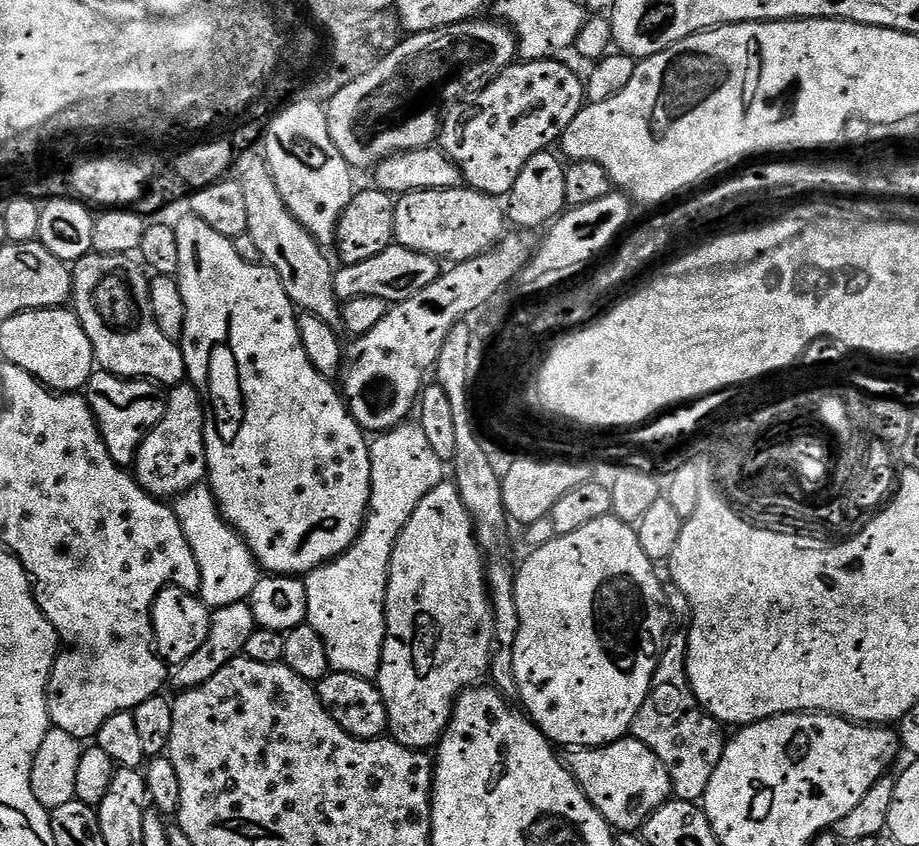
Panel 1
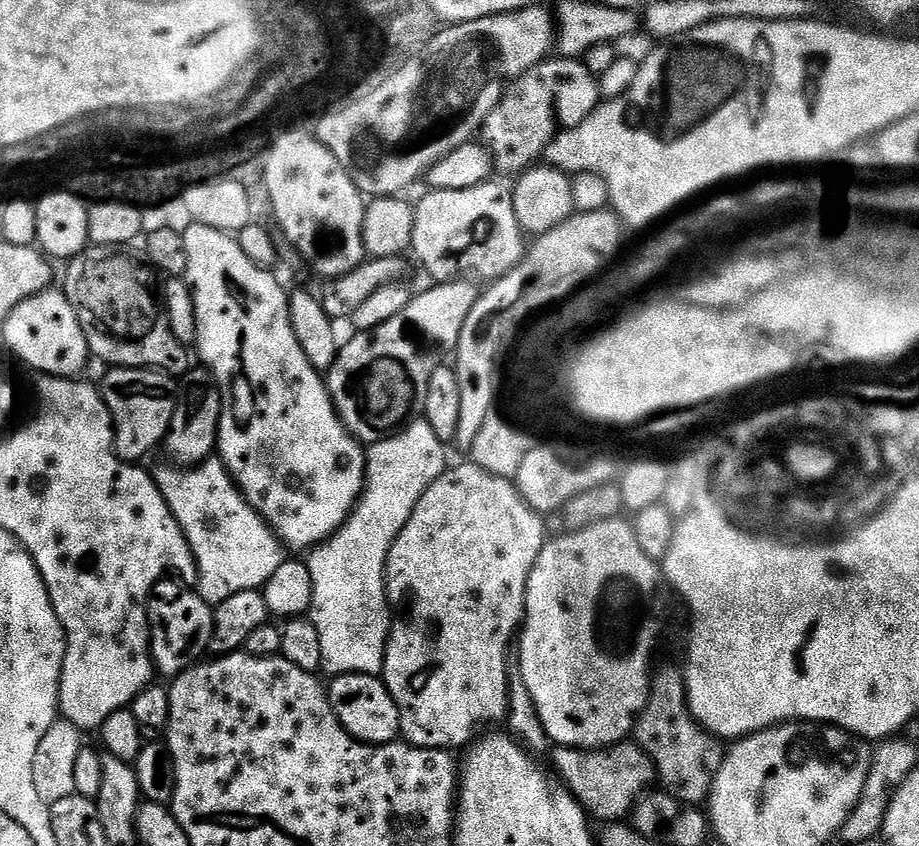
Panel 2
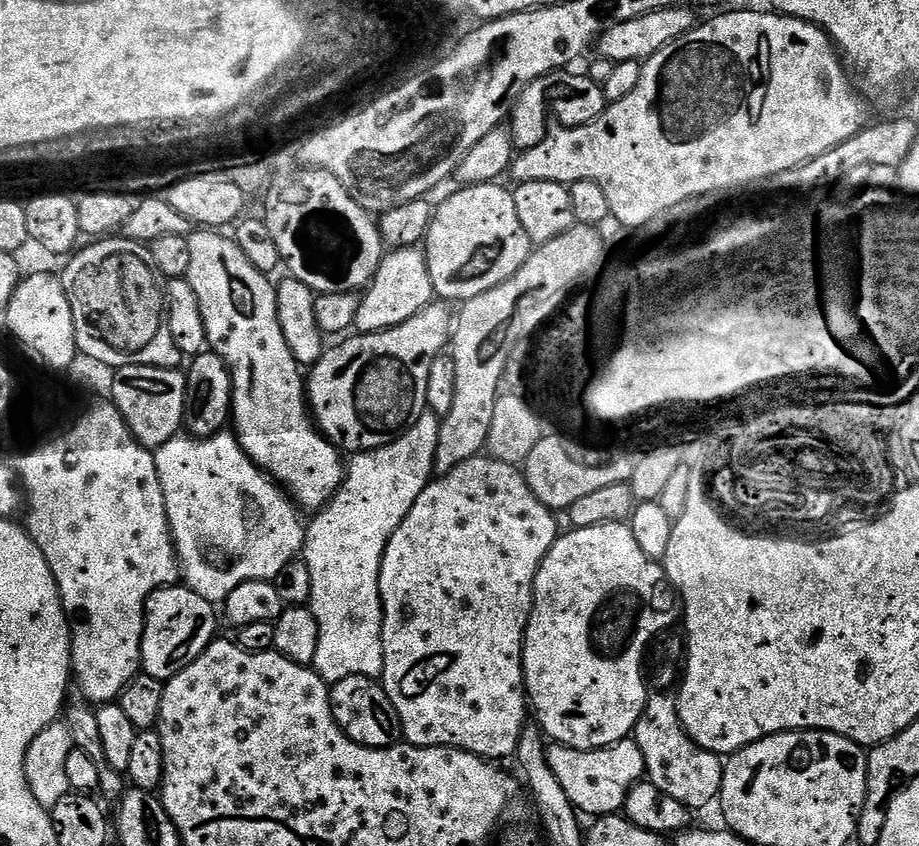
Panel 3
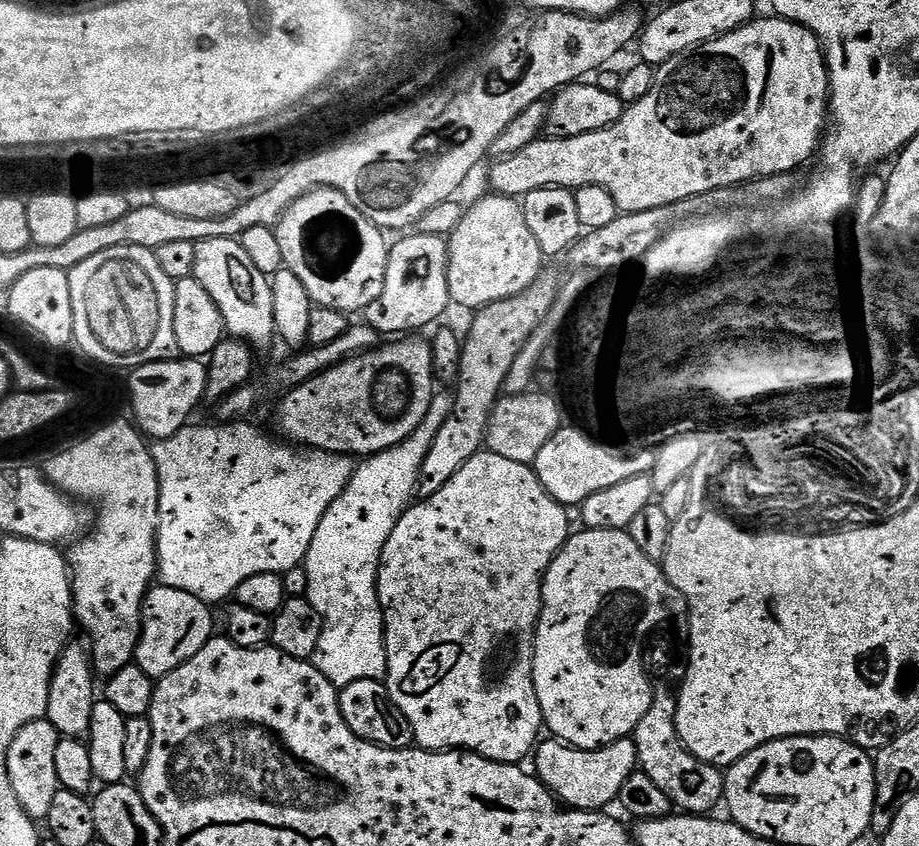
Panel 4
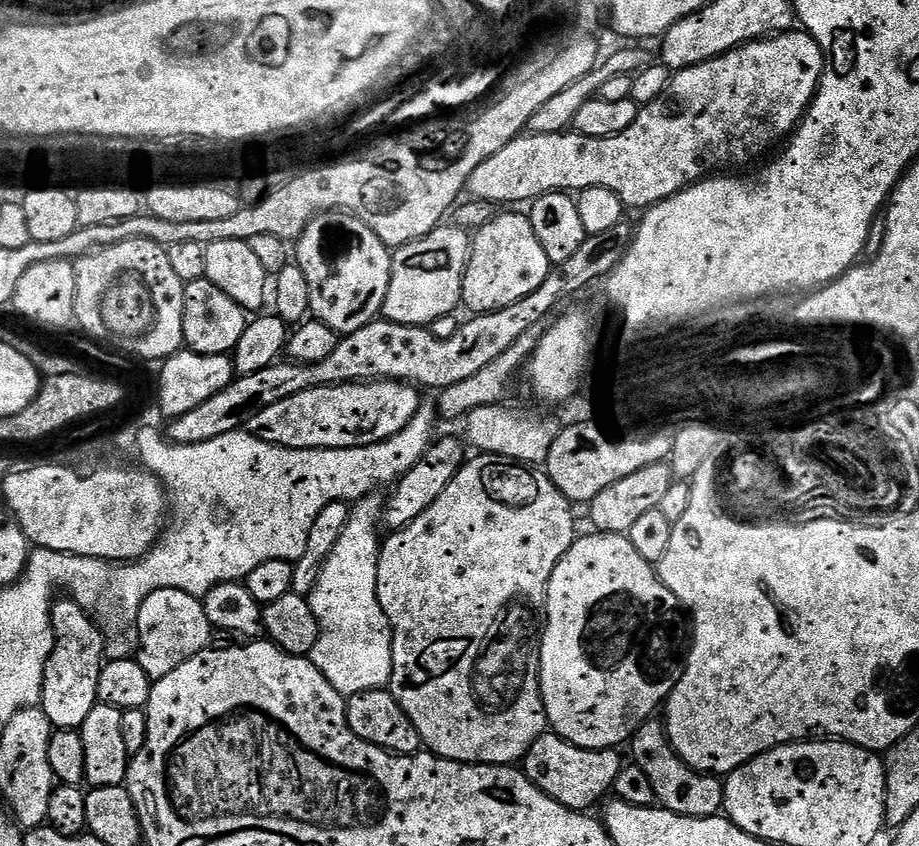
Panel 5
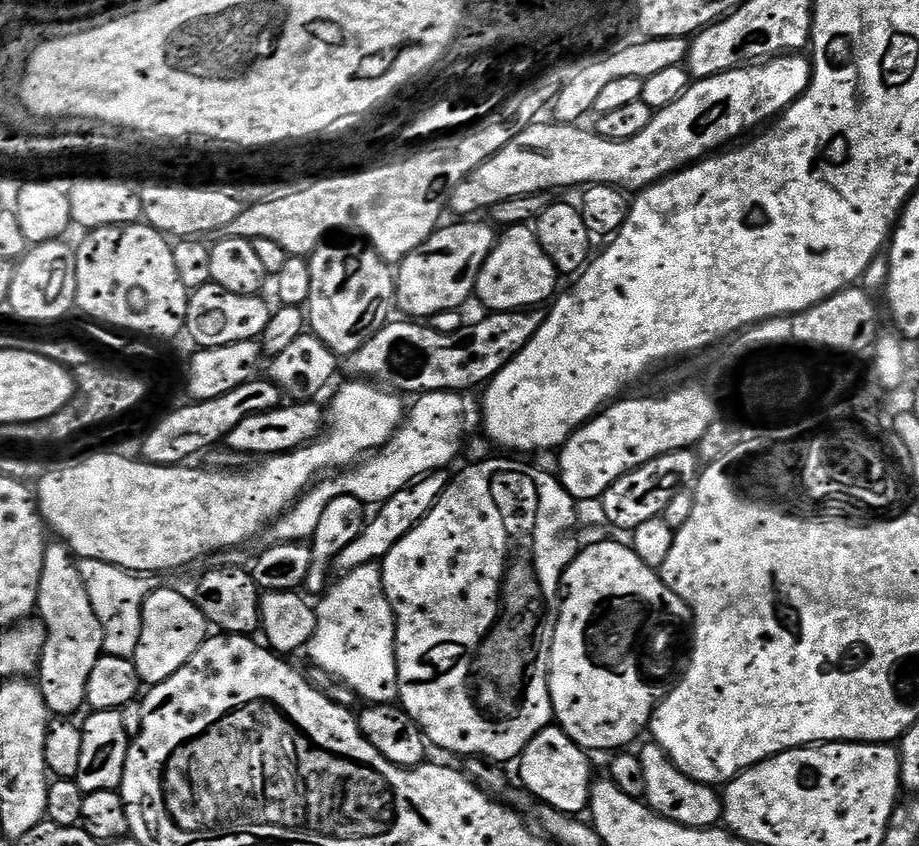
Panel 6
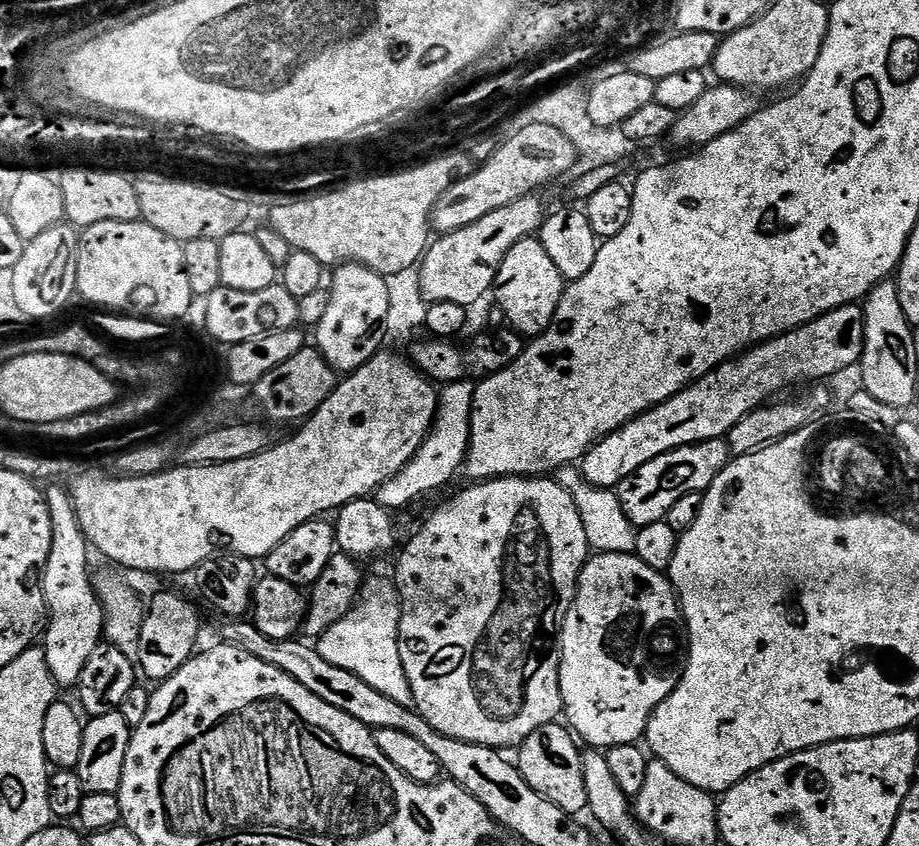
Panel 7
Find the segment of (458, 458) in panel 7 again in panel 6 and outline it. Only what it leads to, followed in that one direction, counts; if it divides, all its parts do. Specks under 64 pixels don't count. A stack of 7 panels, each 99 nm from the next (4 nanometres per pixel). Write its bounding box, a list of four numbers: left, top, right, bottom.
[274,392,466,544]

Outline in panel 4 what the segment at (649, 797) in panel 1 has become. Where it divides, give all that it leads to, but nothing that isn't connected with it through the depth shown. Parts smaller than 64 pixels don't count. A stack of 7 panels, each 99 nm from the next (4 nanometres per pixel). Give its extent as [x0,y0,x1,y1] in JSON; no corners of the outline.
[534,738,637,812]

